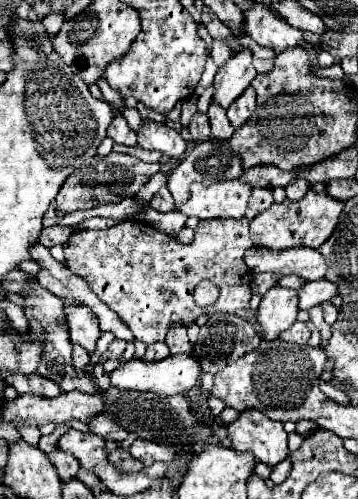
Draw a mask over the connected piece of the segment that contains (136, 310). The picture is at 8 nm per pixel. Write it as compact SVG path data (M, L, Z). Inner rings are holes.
M253 187L249 207L243 219L231 223L219 223L219 219L199 221L197 235L189 245L175 241L173 237L157 231L143 221L123 221L103 231L73 231L65 249L65 265L83 277L89 287L129 325L137 341L151 345L165 341L165 333L171 325L181 323L189 327L199 315L207 313L235 313L255 325L255 315L249 307L251 301L251 273L243 263L243 253L253 247L249 239L249 221L273 205L271 189ZM199 281L215 281L221 295L211 307L197 307L193 301L193 289Z

